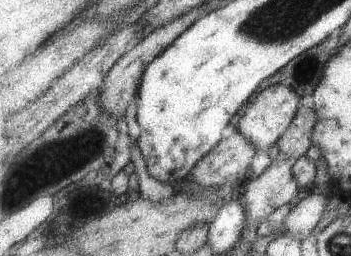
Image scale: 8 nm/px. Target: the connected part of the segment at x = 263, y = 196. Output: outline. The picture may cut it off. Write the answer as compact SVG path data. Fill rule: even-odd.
M280 156L276 161L258 177L246 182L244 189L245 209L248 221L258 221L258 223L266 221L266 218L278 210L280 206L284 206L286 202L290 202L298 192L302 190L297 178L293 173L294 160Z

